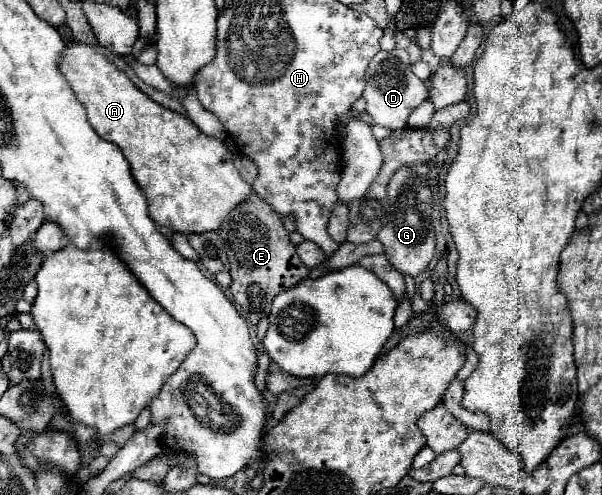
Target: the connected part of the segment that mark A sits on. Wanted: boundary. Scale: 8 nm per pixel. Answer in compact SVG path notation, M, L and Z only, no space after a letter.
M72 42L66 48L60 70L70 82L78 100L86 106L88 120L96 134L108 142L114 142L126 154L134 180L148 198L148 212L160 226L184 234L202 234L218 230L228 218L228 212L252 196L252 186L244 182L238 174L232 162L232 154L224 146L224 142L202 134L188 116L168 110L148 98L140 88L132 84L132 80L124 72L120 72L112 62L108 62L106 56L98 50L80 42Z

